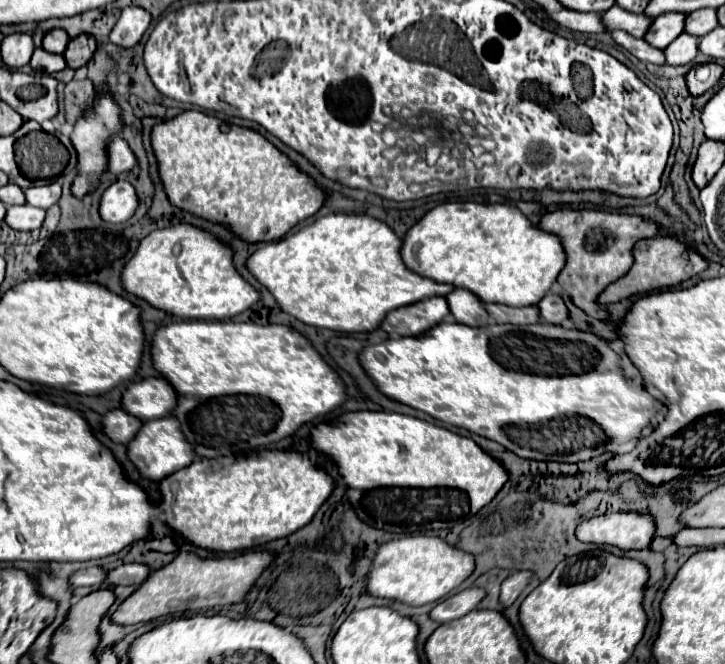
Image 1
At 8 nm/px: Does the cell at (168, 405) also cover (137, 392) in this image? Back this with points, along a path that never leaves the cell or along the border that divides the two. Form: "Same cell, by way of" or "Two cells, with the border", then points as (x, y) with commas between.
Same cell, by way of (146, 403)

